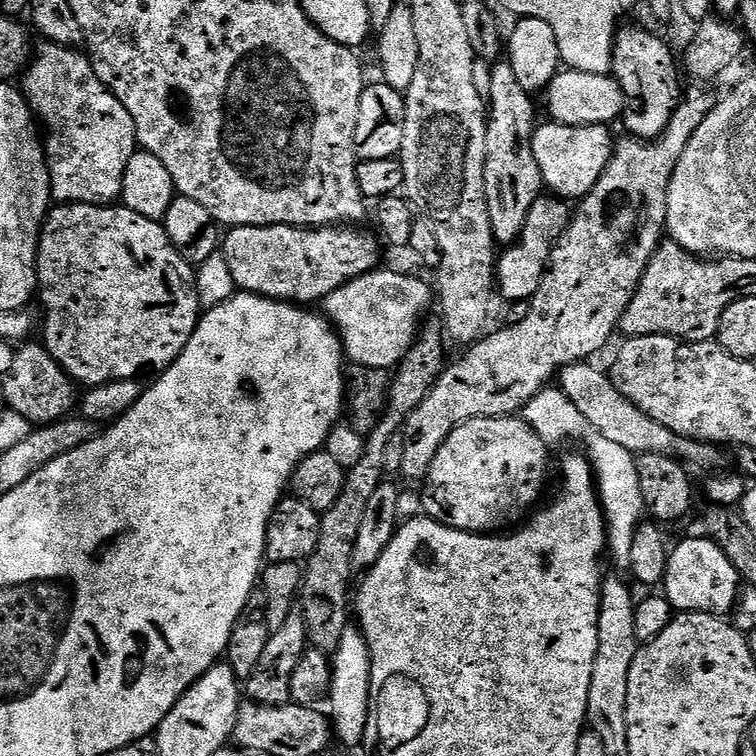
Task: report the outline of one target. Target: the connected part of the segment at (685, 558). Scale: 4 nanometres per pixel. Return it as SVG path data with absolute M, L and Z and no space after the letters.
M707 538L684 540L668 554L662 594L672 603L677 613L701 612L721 618L735 609L742 591L742 581L734 562L722 554L722 550Z

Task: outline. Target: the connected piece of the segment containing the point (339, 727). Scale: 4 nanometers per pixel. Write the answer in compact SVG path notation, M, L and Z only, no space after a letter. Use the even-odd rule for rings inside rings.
M349 622L346 630L342 630L342 638L338 641L338 650L331 653L332 686L328 689L326 704L332 707L330 723L337 741L341 740L348 748L359 749L364 742L366 722L370 714L370 674L372 659L364 633L355 623Z

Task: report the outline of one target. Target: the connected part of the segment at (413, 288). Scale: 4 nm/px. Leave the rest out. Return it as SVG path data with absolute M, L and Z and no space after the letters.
M381 266L375 272L362 274L329 294L322 301L322 312L340 333L345 357L352 364L395 369L412 348L425 323L423 320L428 307L434 304L434 288L429 281L428 284L416 276L391 272L387 266Z

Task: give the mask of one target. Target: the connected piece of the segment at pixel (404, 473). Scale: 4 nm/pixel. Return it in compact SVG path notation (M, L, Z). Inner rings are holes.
M692 86L683 93L680 105L676 107L670 126L654 142L635 138L617 139L612 149L612 157L598 178L595 186L579 201L580 209L575 209L571 223L561 238L552 247L546 263L546 271L540 277L538 290L530 299L530 314L517 324L509 323L508 328L497 332L489 331L467 349L461 360L445 367L444 373L436 380L436 385L418 402L418 406L408 415L402 429L402 470L399 475L408 480L423 482L430 474L434 454L450 438L458 426L478 418L494 418L519 413L541 392L553 383L560 369L571 364L588 362L595 352L600 352L608 344L612 335L617 335L622 314L634 298L644 277L650 258L656 253L666 232L666 202L670 178L698 126L706 122L706 114L714 110L718 99L708 86Z

